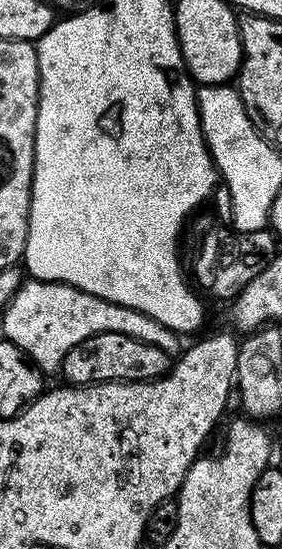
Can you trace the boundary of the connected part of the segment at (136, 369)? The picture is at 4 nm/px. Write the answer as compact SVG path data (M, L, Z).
M101 332L80 342L80 346L72 346L72 350L64 354L60 376L70 386L113 384L131 380L157 380L159 376L166 375L171 367L171 353L160 350L160 346L140 342L140 338L128 338L128 334Z

